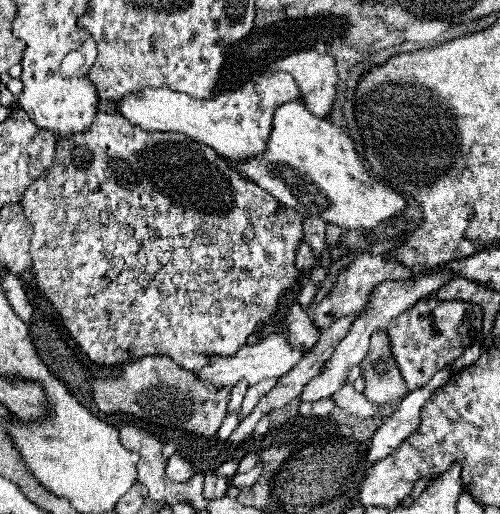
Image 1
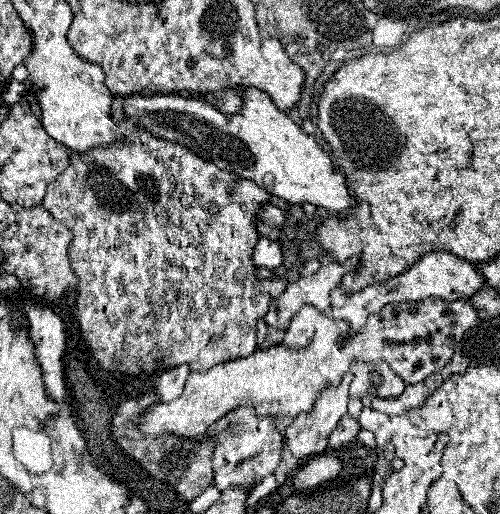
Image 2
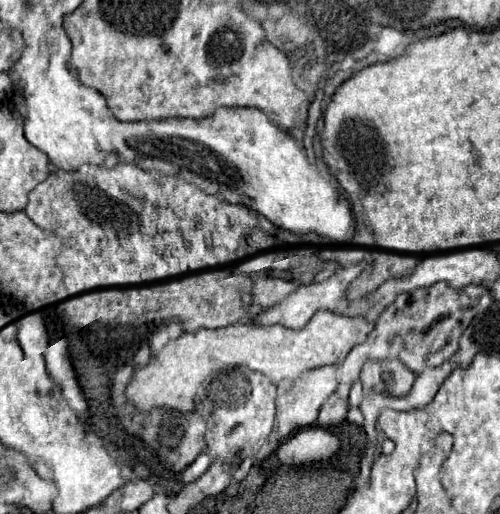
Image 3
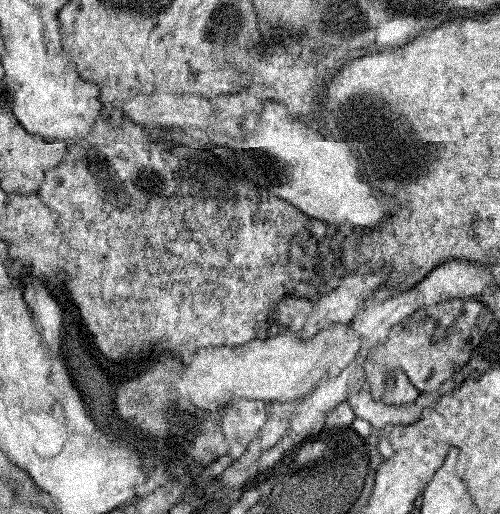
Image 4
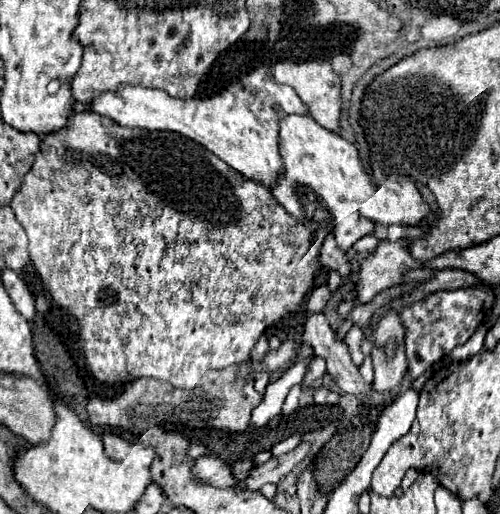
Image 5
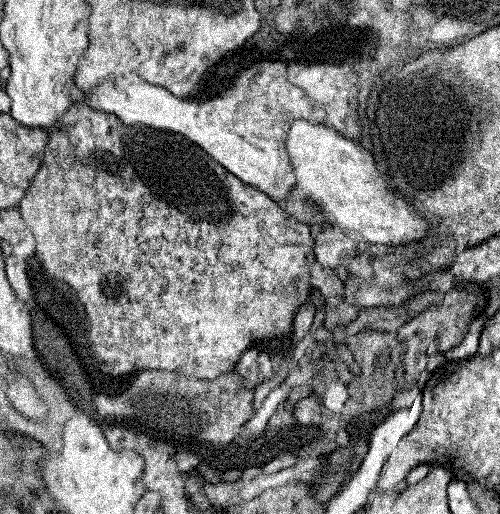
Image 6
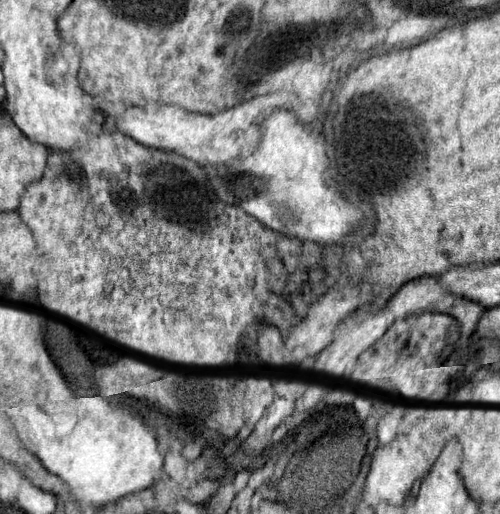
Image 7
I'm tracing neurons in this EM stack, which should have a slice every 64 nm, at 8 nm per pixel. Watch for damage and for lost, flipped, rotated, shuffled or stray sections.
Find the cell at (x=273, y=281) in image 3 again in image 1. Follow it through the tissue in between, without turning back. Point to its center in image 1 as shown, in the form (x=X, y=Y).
(x=303, y=334)

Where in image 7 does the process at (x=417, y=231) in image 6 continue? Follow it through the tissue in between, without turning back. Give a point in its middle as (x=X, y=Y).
(x=284, y=178)

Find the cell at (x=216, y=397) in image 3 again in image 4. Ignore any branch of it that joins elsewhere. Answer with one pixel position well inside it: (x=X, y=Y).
(x=242, y=423)

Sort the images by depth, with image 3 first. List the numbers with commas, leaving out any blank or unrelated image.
3, 2, 4, 7, 1, 5, 6

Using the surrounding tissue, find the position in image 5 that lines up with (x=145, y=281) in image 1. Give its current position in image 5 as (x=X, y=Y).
(x=143, y=295)

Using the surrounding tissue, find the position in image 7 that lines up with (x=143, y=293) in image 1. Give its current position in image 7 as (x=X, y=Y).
(x=133, y=310)

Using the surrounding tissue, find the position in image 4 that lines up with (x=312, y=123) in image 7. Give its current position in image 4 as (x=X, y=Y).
(x=315, y=121)

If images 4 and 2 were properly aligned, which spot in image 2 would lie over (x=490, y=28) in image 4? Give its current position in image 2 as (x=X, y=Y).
(x=491, y=27)

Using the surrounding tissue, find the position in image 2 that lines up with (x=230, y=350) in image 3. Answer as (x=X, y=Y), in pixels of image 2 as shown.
(x=238, y=385)

